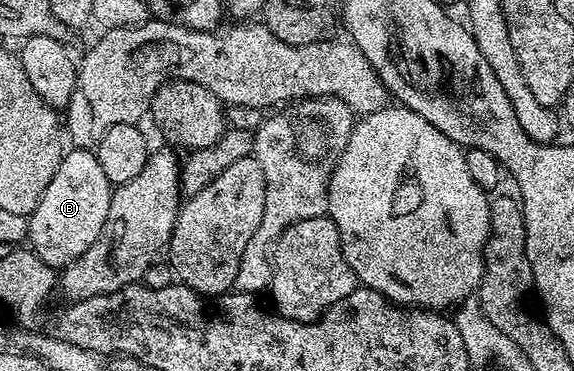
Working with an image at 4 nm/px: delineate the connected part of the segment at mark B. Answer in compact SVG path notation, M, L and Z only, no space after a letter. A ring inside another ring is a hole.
M68 148L53 179L49 179L49 187L45 187L45 195L41 195L41 203L37 203L30 215L26 238L30 248L35 250L35 254L46 265L52 267L68 265L70 261L76 261L78 257L85 255L85 251L93 247L97 235L101 235L101 227L105 227L105 215L109 215L112 188L110 179L105 175L105 171L101 171L101 163L91 149Z

